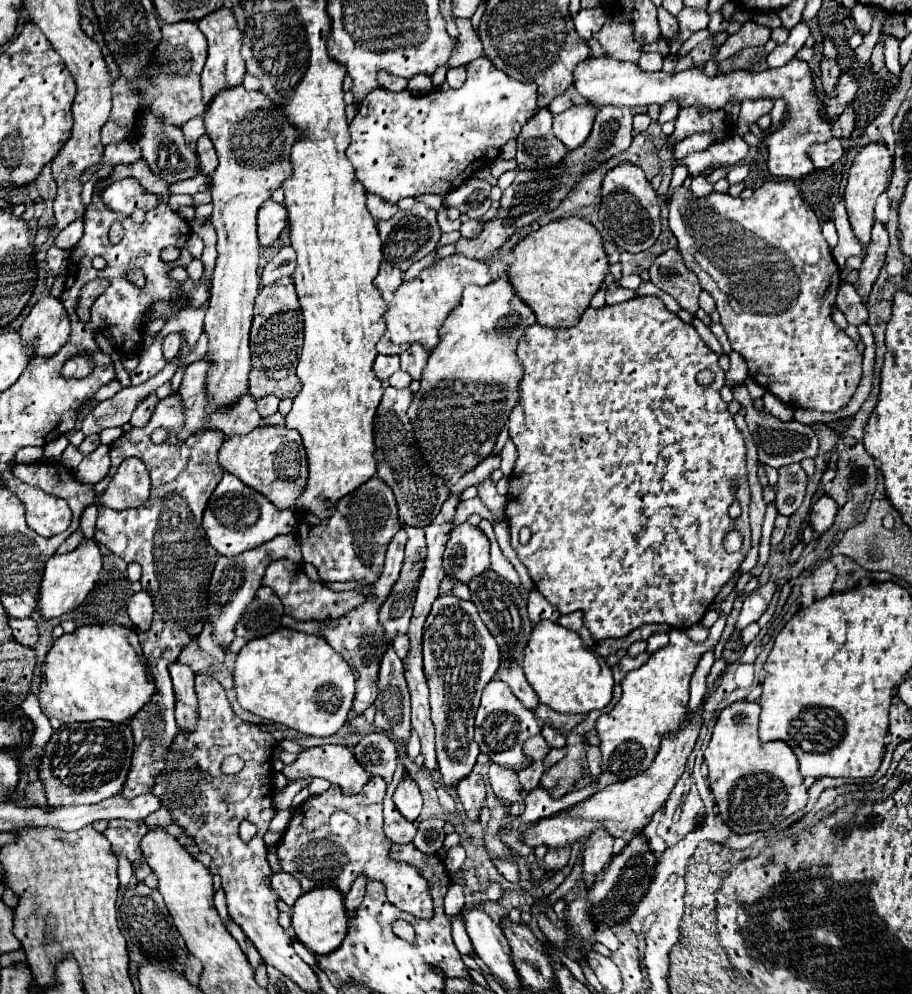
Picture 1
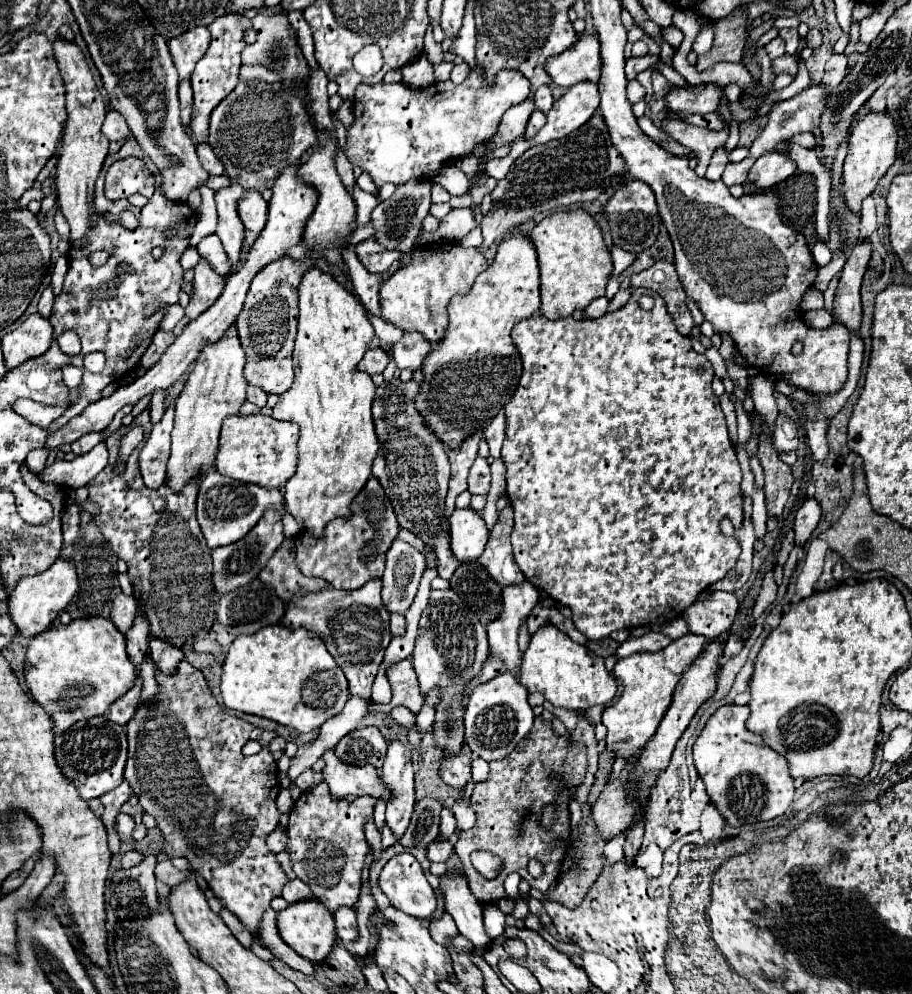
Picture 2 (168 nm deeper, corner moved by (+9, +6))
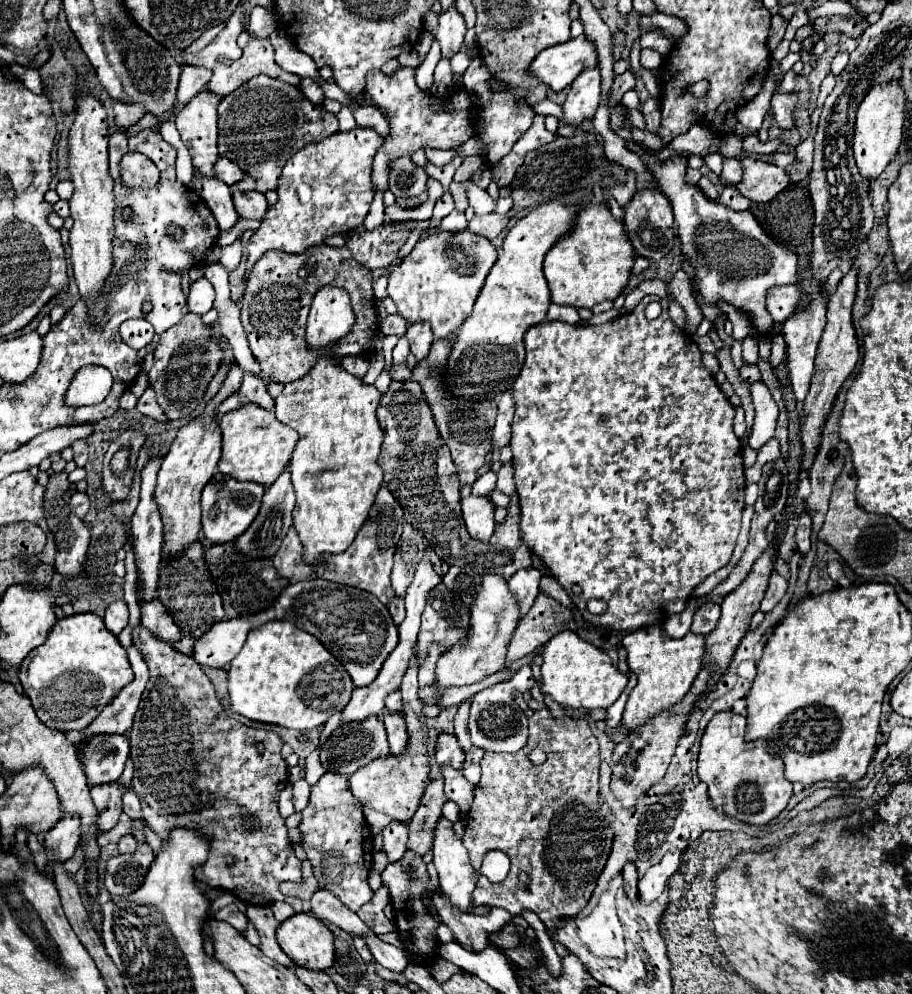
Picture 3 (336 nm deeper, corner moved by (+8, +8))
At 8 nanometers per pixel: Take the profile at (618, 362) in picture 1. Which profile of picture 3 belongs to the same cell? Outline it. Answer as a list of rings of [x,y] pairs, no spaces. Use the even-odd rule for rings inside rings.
[[[647,295],[631,311],[631,315],[621,315],[615,321],[603,325],[569,325],[569,323],[539,323],[525,333],[527,359],[515,381],[513,397],[517,403],[513,419],[513,465],[515,465],[515,485],[521,501],[521,539],[539,555],[553,577],[565,587],[575,607],[583,613],[585,621],[593,625],[613,627],[621,631],[635,631],[649,627],[653,623],[663,623],[667,617],[685,609],[693,589],[705,581],[711,573],[725,567],[733,555],[733,547],[741,527],[741,511],[745,505],[745,475],[743,475],[743,457],[741,441],[733,433],[735,407],[717,387],[715,377],[703,367],[701,351],[691,335],[679,331],[669,317],[669,301],[659,299],[657,295]],[[649,303],[661,303],[663,313],[649,321],[645,319],[645,307]],[[589,599],[603,599],[607,611],[593,615],[587,609]]]

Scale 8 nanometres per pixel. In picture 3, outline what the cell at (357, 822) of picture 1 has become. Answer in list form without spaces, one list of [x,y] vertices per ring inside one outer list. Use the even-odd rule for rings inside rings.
[[[325,773],[311,787],[309,805],[301,811],[301,815],[303,821],[299,829],[303,831],[303,849],[313,865],[319,887],[331,891],[351,911],[359,911],[359,907],[373,895],[367,883],[371,863],[371,829],[367,829],[359,799],[355,799],[349,791],[347,777]]]

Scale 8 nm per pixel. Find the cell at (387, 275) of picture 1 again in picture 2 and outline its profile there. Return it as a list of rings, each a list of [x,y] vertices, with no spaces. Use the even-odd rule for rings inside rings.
[[[366,239],[366,241],[358,243],[356,253],[358,253],[362,265],[370,273],[384,273],[384,271],[388,271],[392,267],[394,261],[400,259],[398,251],[388,251],[384,247],[380,247],[374,239]]]

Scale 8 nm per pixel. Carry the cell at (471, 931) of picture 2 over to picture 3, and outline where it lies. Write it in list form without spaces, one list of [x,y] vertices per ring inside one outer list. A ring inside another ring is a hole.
[[[443,815],[435,825],[433,837],[433,863],[439,873],[439,883],[445,895],[461,909],[471,911],[471,893],[479,879],[479,873],[473,869],[467,849],[463,841],[455,835],[453,823],[447,821]]]

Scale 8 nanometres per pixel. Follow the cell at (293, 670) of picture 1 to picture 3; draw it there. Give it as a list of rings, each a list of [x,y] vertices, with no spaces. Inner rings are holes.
[[[269,621],[257,629],[253,629],[249,635],[247,635],[247,641],[243,645],[243,649],[239,651],[239,655],[231,661],[231,669],[229,669],[229,703],[231,703],[231,709],[251,721],[259,721],[259,723],[273,723],[273,725],[279,725],[279,727],[287,727],[287,729],[315,729],[319,725],[323,725],[333,713],[337,711],[343,711],[343,707],[349,703],[351,699],[351,691],[353,691],[353,683],[351,679],[347,679],[347,671],[343,671],[343,665],[319,643],[319,639],[315,639],[311,633],[295,627],[293,623],[287,623],[287,621]]]

